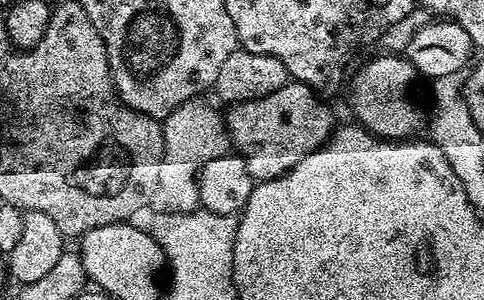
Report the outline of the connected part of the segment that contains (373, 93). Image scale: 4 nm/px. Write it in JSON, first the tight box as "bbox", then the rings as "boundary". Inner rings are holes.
{"bbox":[349,55,421,141],"boundary":[[[377,55],[374,61],[369,61],[353,77],[353,86],[349,89],[349,97],[353,100],[353,109],[357,112],[356,120],[364,125],[369,132],[377,137],[383,137],[391,141],[409,139],[421,125],[421,113],[417,110],[415,102],[409,98],[409,88],[413,80],[418,80],[419,74],[413,68],[408,56],[405,55]]]}

